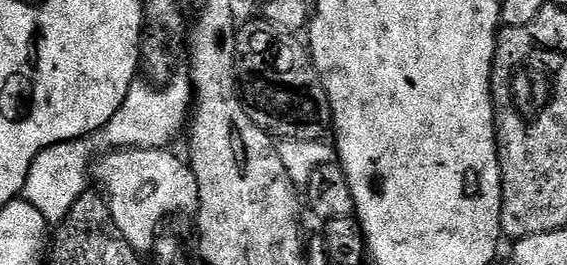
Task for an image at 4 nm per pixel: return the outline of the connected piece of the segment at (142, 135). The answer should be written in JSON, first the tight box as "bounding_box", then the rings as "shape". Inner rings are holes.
{"bounding_box":[24,78,195,224],"shape":[[[174,78],[168,85],[161,85],[158,91],[149,87],[134,85],[123,105],[107,121],[107,125],[100,131],[84,138],[73,139],[70,143],[51,145],[35,157],[25,182],[24,198],[28,199],[50,224],[60,224],[67,218],[69,211],[79,201],[81,195],[86,194],[85,170],[93,159],[96,151],[108,152],[110,149],[124,149],[127,147],[160,147],[170,146],[169,142],[181,131],[181,126],[186,123],[191,115],[191,108],[195,103],[195,90],[188,78]]]}

